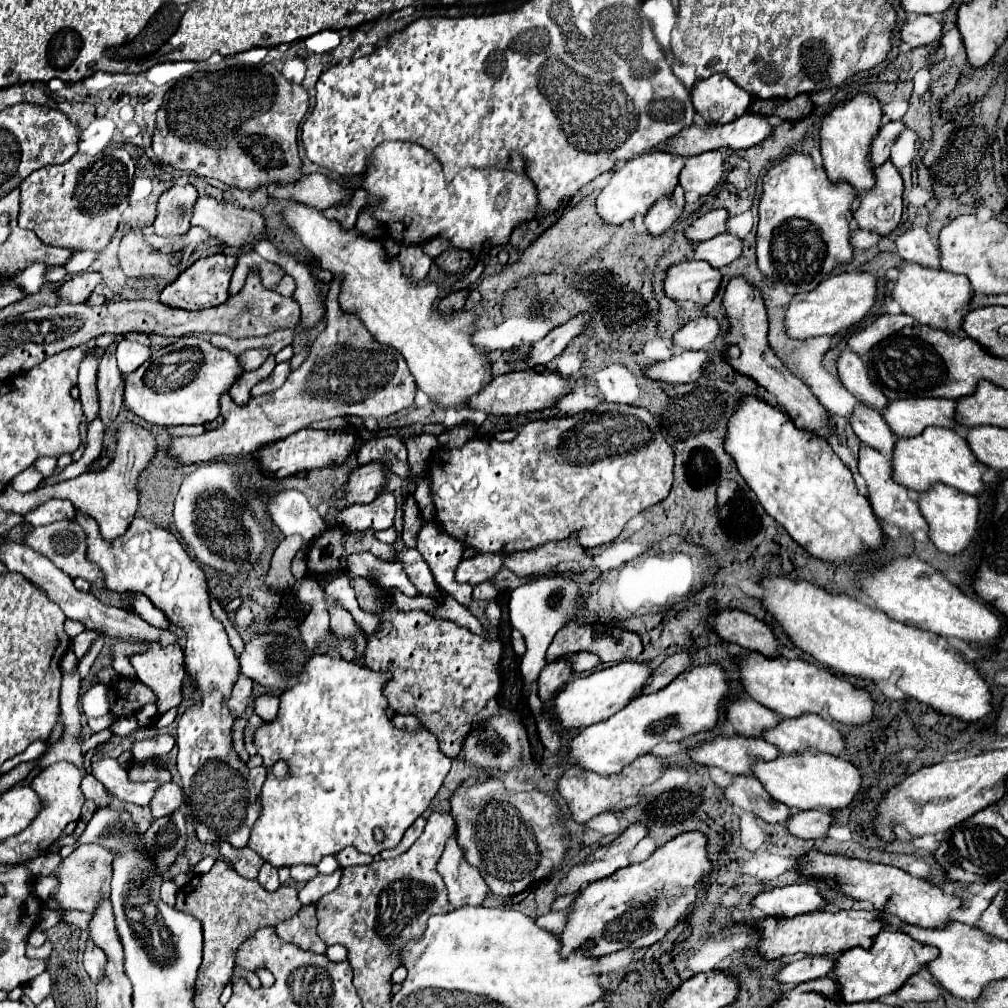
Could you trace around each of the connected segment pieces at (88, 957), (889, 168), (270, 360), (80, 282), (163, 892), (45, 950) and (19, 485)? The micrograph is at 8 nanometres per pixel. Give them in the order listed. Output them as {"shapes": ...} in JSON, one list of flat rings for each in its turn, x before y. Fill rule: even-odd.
{"shapes":[[[92,940,86,942,86,952,84,952,84,968,88,972,88,976,92,978,94,984,98,984,104,976,104,970,106,970,106,954,100,946,96,946]],[[892,162,874,168,876,186,860,198,860,206,854,210,854,220,858,228,866,232,876,232,888,236,902,220,902,192,904,184]],[[270,354,270,356,266,358,266,362,264,362,260,368,256,368,256,370,252,370,252,372,244,374,244,378,240,378,238,386,230,390,232,400,234,400,238,406,248,404,248,400,252,398,252,396,250,396,252,386,254,386,254,384,258,384,260,380,264,380,264,378,266,378,266,376,268,376,268,374,274,370,274,366,276,366,276,362,274,362,274,356]],[[100,272,92,274,76,274,64,282,60,288,60,296,72,304,82,304,92,294,92,290,102,282]],[[164,880,164,882,162,882,162,886,160,886,160,896,162,896,162,900,164,900,168,906,174,906,176,892,178,892,178,886,176,886,174,880]],[[46,940,44,946,38,948,31,947,29,944,26,945,26,954,28,954,30,958,44,958,44,960,48,960,50,952,52,952,52,944,50,944,50,940]],[[26,468,24,472,20,472,14,480,12,480,12,488,16,492,30,492,30,490,36,490,40,484,40,480,43,476,34,468]]]}

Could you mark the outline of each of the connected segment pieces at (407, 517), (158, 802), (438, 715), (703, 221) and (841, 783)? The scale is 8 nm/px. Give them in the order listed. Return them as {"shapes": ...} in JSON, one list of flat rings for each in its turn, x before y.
{"shapes":[[[410,494,404,502,404,530,402,530,402,540,404,540,406,548,414,548,416,546,416,536,418,536,422,524,424,524,422,512,420,512,414,496]],[[176,782,160,784,150,800,150,810,154,818,162,818,172,814,172,810,178,810,182,804,182,788]],[[414,610,414,612,382,612,384,628,368,638,366,648,366,666,378,672,388,672,390,680,384,684,384,696,388,706,396,714,412,714,416,716,424,728,428,728,438,737,439,748,448,756,456,758,462,750,462,742,474,722,474,716,486,706,490,698,496,696,500,686,500,676,496,664,502,654,502,642,496,636,476,636,466,628,456,626,450,620,438,620,428,612]],[[712,210,704,216,700,216,696,222,692,222,692,226,686,228,686,236,692,242,702,242,702,240,710,240,718,234,726,234,728,222,728,210]],[[816,750,788,756,782,754,772,762,756,762,754,776,764,784,772,798,794,810,842,810,862,794,862,774,854,764]]]}

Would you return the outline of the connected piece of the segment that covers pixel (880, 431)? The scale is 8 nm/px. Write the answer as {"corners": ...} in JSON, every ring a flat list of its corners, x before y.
{"corners":[[858,404,854,414,852,414,852,428,854,428,854,434,866,446,870,446,870,448,882,452,884,456,892,458,898,436,888,428,888,424,880,412,868,410,868,406]]}

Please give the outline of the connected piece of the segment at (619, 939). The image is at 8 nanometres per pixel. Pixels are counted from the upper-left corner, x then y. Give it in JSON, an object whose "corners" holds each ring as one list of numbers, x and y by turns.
{"corners":[[692,830,660,846,648,860,588,884,576,898,564,934,560,936,564,954,588,938,596,940,596,956,606,956,624,948,652,946,686,916,710,872,708,838,702,832]]}

